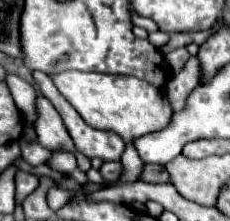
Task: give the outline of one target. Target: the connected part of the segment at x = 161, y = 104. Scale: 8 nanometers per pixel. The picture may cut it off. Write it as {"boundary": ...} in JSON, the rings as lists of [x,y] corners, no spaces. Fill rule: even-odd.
{"boundary":[[[65,71],[53,77],[57,89],[65,95],[65,99],[79,111],[79,115],[97,129],[111,129],[125,141],[125,151],[121,157],[123,173],[120,183],[131,183],[139,180],[144,163],[135,148],[133,139],[153,133],[169,125],[169,117],[173,115],[167,89],[157,89],[147,81],[129,75],[101,75],[101,73],[79,73]]]}

